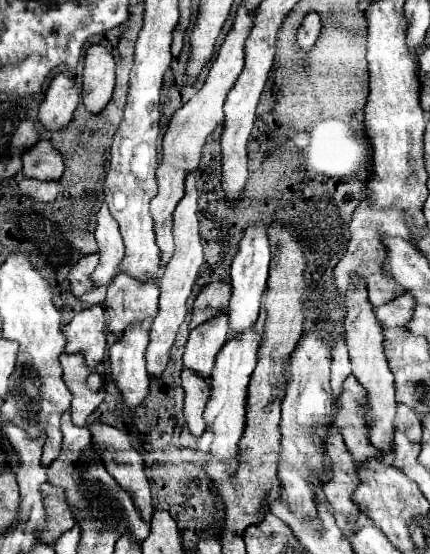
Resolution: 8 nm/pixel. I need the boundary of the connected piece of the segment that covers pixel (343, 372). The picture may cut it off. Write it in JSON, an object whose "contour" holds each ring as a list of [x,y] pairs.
{"contour":[[[340,337],[332,349],[332,379],[330,379],[330,385],[332,385],[332,391],[334,391],[334,401],[336,401],[336,395],[340,393],[340,387],[342,387],[342,381],[350,375],[350,363],[348,363],[348,351],[346,351],[346,343],[344,339]]]}

